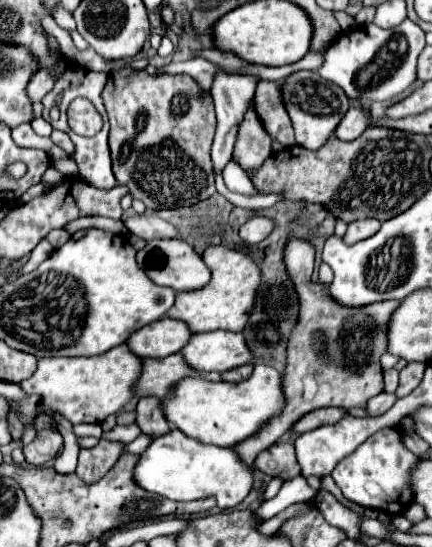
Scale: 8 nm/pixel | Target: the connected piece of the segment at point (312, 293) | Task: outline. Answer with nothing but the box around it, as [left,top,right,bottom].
[233,237,399,467]

